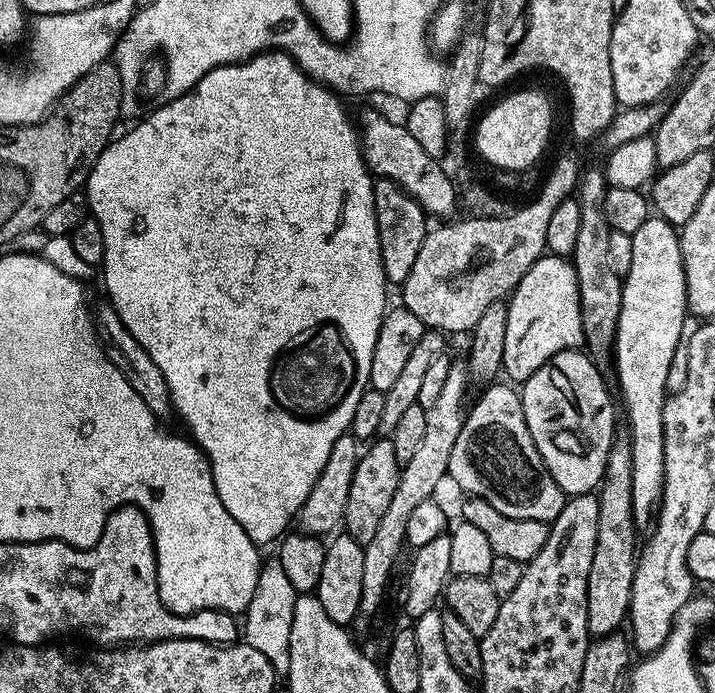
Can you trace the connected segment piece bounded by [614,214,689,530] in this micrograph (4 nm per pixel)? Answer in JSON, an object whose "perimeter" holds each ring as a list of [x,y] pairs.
{"perimeter":[[[652,214],[646,222],[642,222],[642,226],[638,226],[631,238],[634,258],[627,276],[623,277],[622,310],[618,314],[616,327],[614,373],[620,383],[624,408],[628,411],[626,428],[634,466],[632,517],[637,529],[644,530],[655,521],[656,513],[660,510],[664,489],[662,410],[670,395],[666,380],[678,338],[681,337],[683,318],[689,315],[689,311],[677,229]]]}

